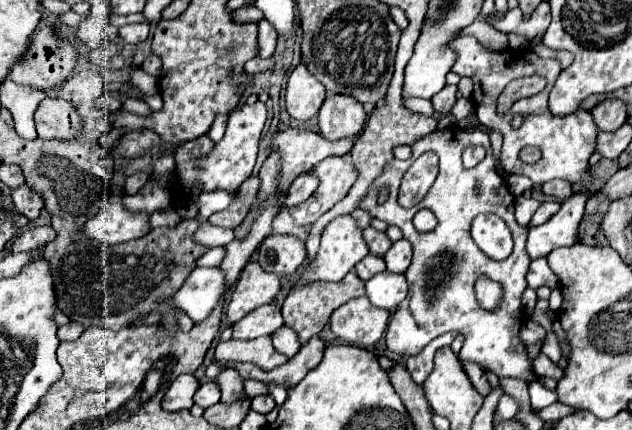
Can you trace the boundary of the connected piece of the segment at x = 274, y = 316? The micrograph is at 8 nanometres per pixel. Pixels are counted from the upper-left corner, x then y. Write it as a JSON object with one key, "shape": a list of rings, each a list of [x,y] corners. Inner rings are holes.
{"shape":[[[275,303],[263,305],[255,313],[243,317],[243,321],[233,325],[233,339],[255,339],[261,335],[273,335],[283,325],[281,311]]]}

